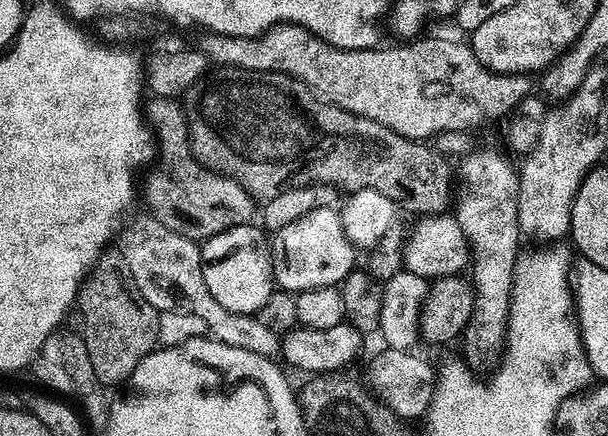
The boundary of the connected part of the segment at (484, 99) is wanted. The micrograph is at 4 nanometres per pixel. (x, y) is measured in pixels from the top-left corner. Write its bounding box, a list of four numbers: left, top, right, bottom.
[196,23,531,142]

